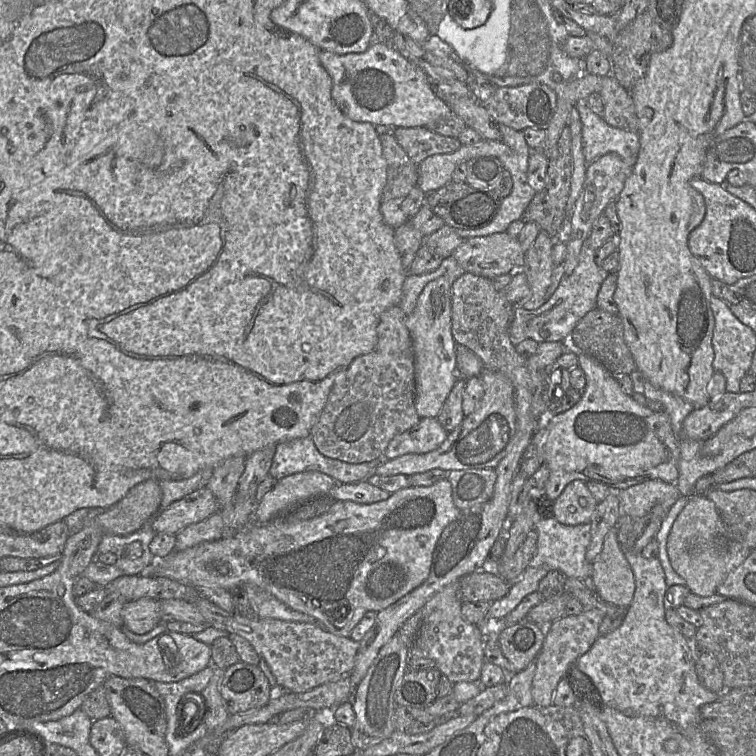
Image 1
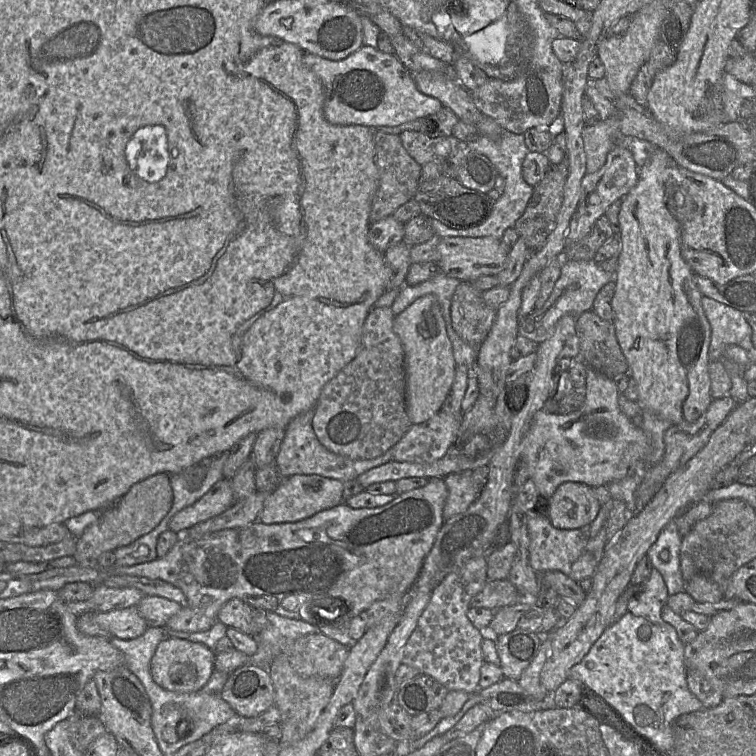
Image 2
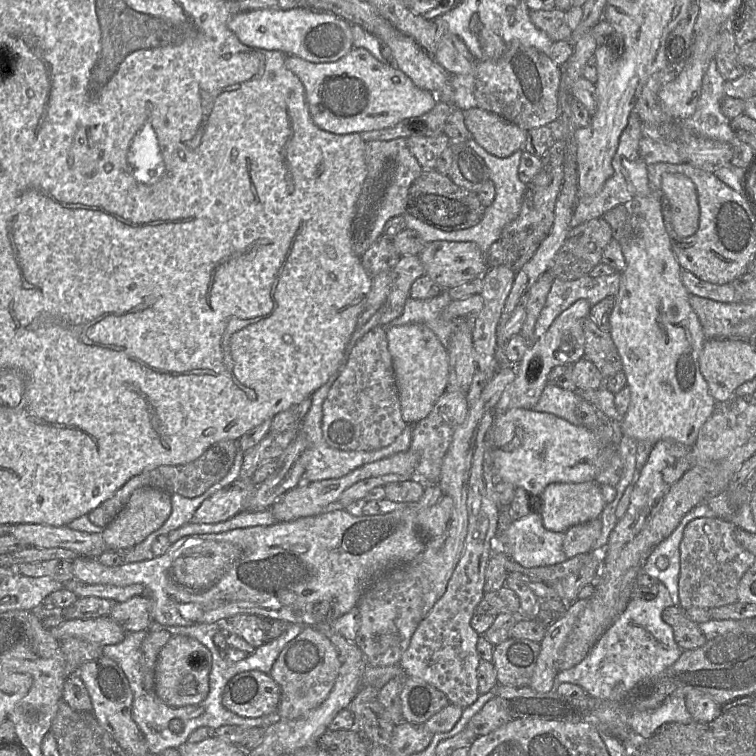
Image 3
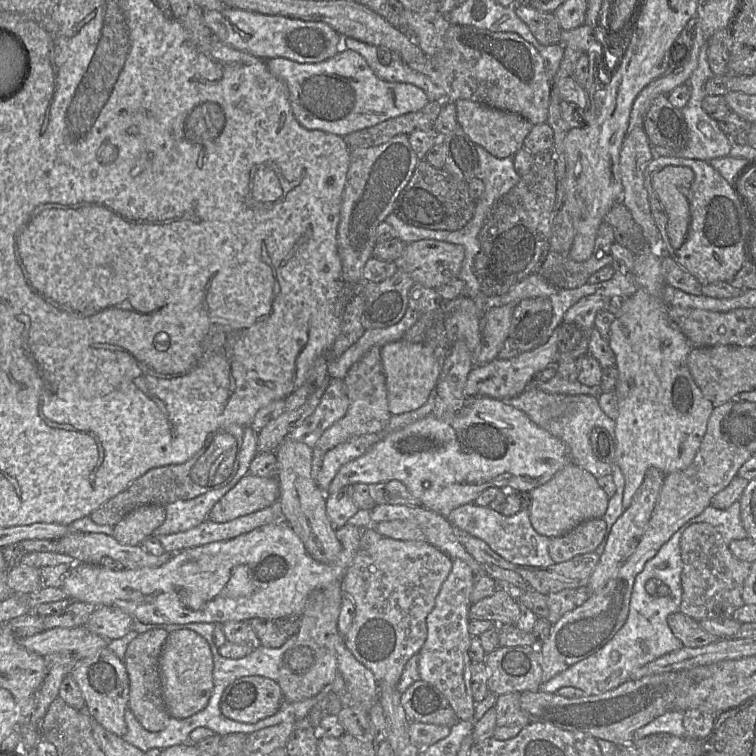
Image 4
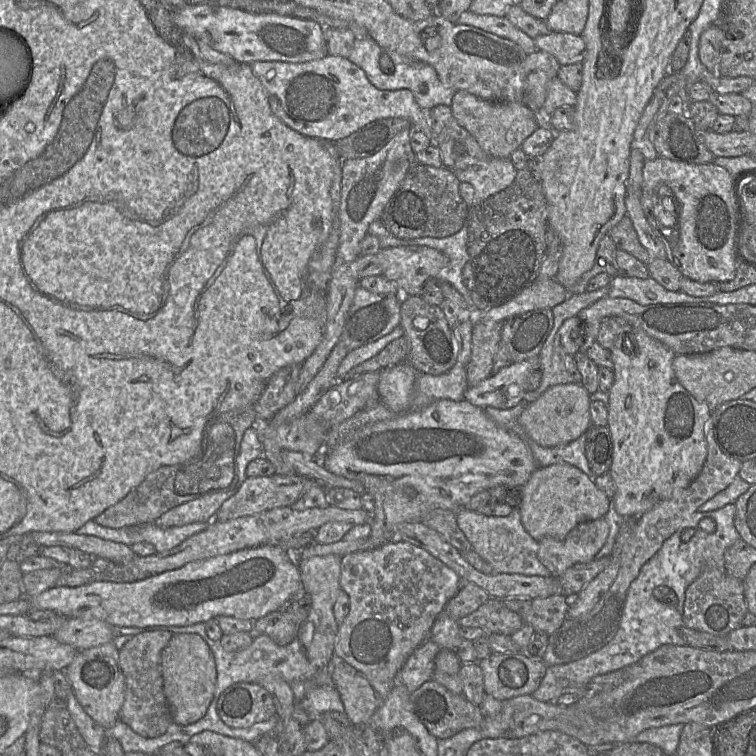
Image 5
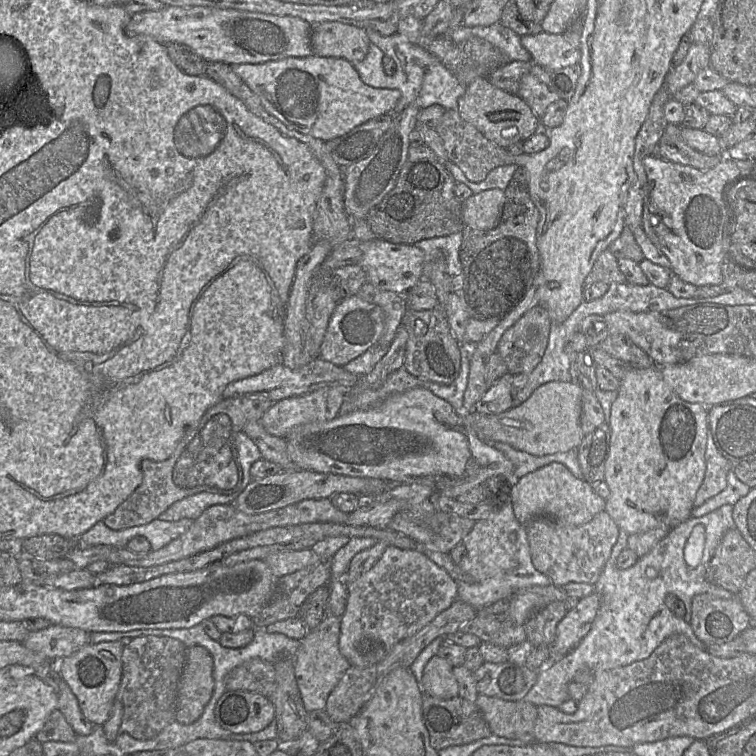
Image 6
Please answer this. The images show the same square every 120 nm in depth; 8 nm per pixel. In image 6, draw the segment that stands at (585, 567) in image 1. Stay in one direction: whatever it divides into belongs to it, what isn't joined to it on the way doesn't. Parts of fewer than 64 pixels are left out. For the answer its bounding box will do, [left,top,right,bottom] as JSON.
[457,501,552,610]

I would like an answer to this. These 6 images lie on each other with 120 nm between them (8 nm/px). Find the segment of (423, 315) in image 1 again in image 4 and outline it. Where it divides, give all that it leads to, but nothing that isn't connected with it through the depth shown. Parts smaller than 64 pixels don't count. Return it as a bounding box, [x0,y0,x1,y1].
[381,339,441,415]

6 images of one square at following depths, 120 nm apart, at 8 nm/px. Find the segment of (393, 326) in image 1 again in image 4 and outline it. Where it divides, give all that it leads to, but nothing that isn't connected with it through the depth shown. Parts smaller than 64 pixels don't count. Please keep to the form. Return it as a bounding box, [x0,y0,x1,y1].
[311,347,391,482]

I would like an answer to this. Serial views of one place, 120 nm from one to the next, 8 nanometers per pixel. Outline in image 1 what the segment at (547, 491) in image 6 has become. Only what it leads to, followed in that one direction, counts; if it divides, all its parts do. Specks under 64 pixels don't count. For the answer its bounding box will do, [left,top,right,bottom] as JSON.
[553,480,597,526]

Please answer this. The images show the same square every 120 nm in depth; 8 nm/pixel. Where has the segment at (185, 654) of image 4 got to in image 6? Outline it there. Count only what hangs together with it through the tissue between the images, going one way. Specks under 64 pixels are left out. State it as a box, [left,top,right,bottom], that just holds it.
[175,646,214,725]

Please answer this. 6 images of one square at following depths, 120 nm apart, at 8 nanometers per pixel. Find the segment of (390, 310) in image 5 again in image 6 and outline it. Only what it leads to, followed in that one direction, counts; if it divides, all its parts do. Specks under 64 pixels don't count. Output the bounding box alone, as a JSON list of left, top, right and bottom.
[319,295,384,367]

